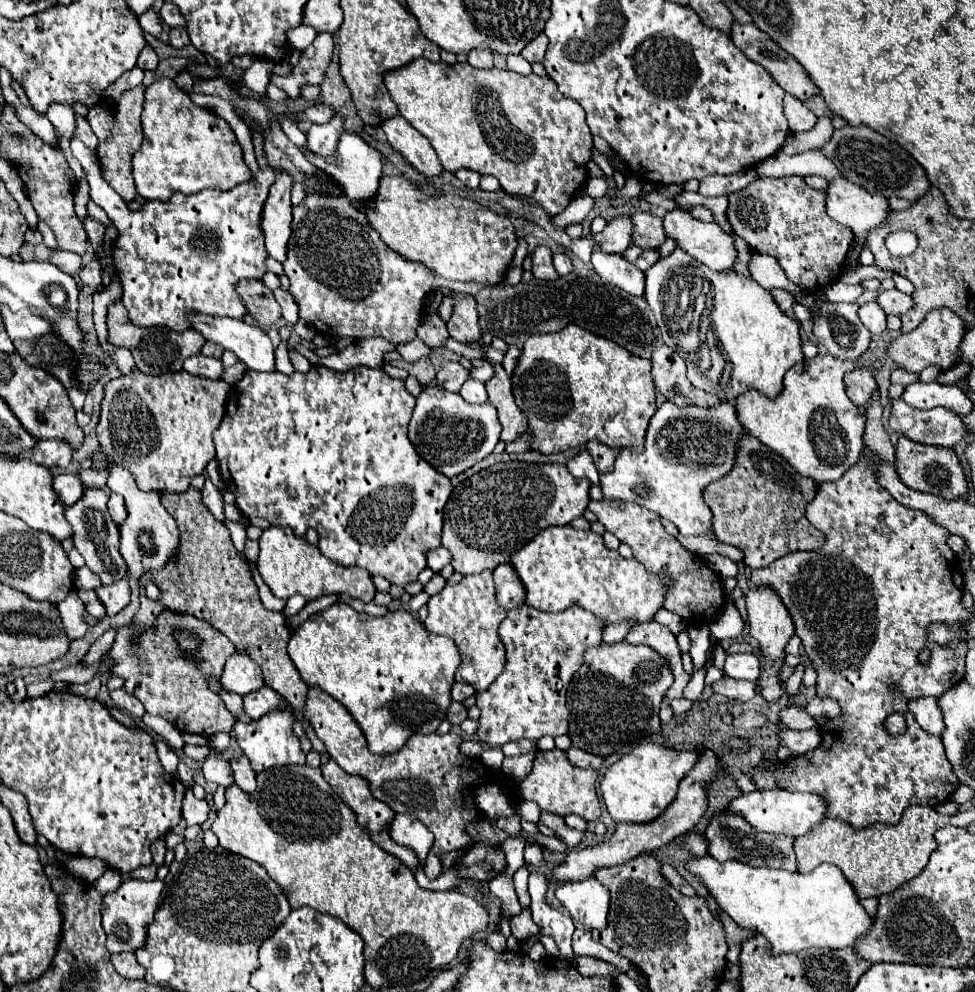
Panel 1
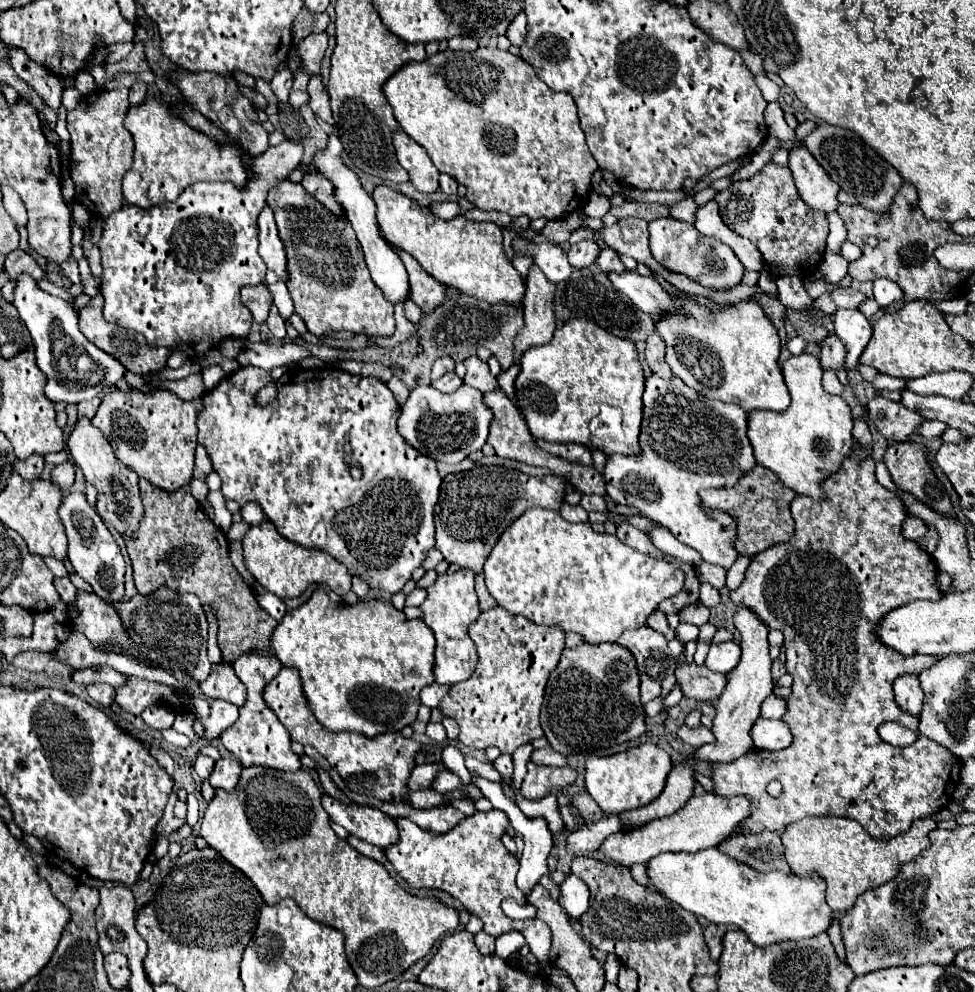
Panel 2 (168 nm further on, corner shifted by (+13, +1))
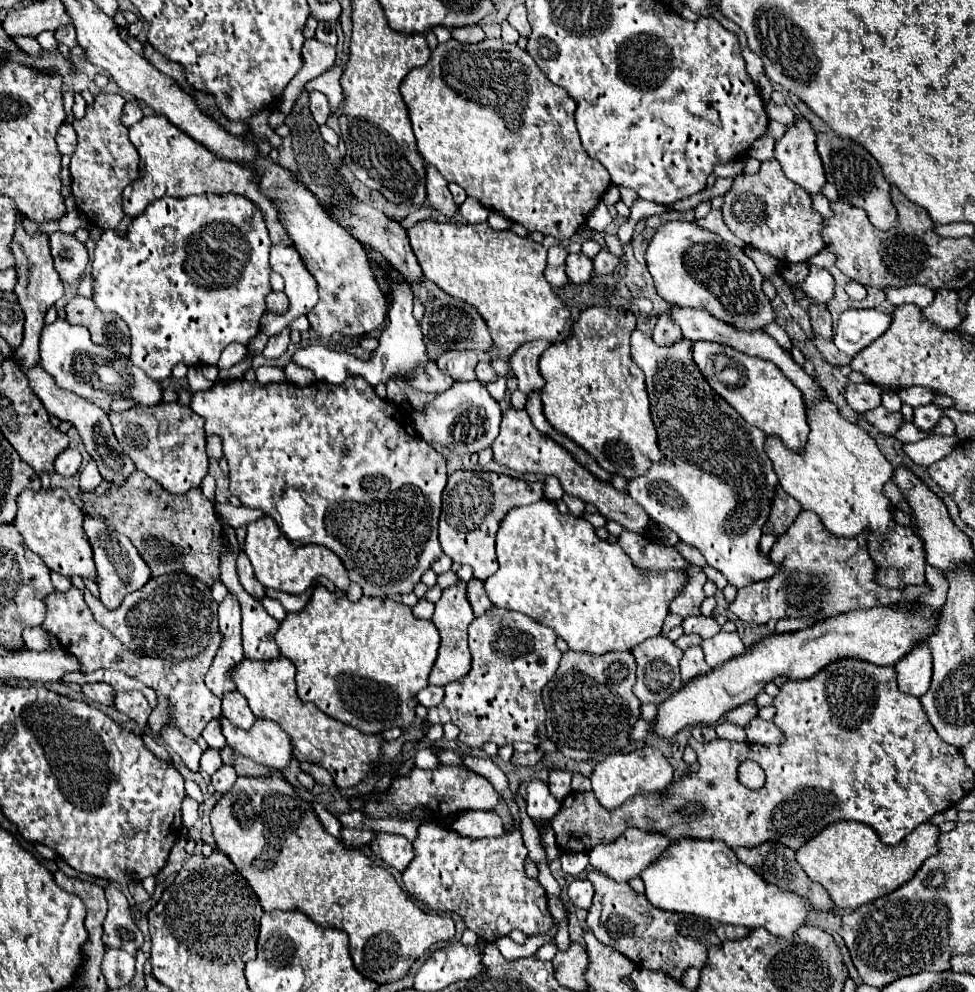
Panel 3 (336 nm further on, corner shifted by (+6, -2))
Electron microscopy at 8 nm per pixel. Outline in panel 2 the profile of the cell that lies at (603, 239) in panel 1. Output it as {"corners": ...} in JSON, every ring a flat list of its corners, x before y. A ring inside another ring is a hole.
{"corners":[[582,240,578,244,572,244,572,250,568,252,568,262,574,268,588,268,600,254,600,246,594,240]]}

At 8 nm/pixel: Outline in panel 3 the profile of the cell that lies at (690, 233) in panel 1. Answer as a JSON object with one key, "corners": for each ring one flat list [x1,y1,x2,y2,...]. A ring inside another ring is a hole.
{"corners":[[671,221,661,225,645,251,645,263,659,297,669,305,703,309,743,331,761,331,775,319,771,301,763,293,765,277,755,263,743,249,701,229,697,223]]}

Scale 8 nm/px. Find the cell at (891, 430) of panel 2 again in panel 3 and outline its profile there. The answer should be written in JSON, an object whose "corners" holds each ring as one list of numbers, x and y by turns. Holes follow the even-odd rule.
{"corners":[[883,405,871,409,869,413,863,413,863,419,867,419,871,425,875,425,881,433,889,433,889,435,895,433,903,423,901,413,891,413]]}

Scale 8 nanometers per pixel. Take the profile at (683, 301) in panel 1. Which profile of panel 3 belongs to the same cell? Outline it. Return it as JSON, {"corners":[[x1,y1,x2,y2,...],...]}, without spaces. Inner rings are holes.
{"corners":[[697,341,693,345,693,359,711,383,711,387,733,409,737,409,737,413,741,413,745,421,759,427,767,437,779,437,787,449,795,453,803,451,809,435,803,397,799,389,779,369,775,369,775,365,771,365,771,361,749,357,727,345,705,341]]}

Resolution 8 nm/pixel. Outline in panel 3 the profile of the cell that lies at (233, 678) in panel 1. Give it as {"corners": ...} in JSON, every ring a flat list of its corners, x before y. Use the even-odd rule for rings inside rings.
{"corners":[[237,691,223,695,221,715,229,719,233,725,237,725,239,729,251,729,251,725,255,723,255,715,251,713,245,697,241,697,241,693]]}

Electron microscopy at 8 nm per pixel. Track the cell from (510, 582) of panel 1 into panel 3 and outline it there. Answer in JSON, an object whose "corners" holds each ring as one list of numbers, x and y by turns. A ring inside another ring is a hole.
{"corners":[[471,579,467,583,467,599,471,601,471,607,473,607,475,617,479,617,487,609,491,609,491,601,489,601,485,589,483,589,483,581,479,581,479,579]]}

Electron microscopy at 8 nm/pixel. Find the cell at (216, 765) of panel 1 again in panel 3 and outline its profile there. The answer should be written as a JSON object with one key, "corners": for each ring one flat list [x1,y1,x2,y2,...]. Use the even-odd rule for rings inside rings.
{"corners":[[207,749,207,751,203,751,201,769,203,769,207,775,213,775,221,765,223,765,223,763,221,763,221,757,219,757,219,751,217,751,217,749]]}

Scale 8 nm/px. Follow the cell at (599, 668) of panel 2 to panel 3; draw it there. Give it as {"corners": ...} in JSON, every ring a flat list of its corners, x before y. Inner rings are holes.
{"corners":[[607,651,603,655,591,653,563,653,561,665,553,679,543,687,543,705,547,709,547,737,567,759,597,759,615,753,629,745,629,731,639,719,639,699,633,695,635,657,629,651]]}

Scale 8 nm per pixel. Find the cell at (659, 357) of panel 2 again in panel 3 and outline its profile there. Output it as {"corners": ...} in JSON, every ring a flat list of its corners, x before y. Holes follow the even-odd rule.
{"corners":[[669,309,663,311,663,313,659,315,659,319,657,319,655,329,653,329,653,339,655,339,655,343,659,343,659,345,671,345,671,343,679,341,679,337,683,337,679,325,675,325,675,323,671,321]]}

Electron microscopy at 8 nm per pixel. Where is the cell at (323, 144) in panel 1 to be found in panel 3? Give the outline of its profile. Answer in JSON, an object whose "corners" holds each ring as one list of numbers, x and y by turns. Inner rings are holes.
{"corners":[[191,195,183,199,173,199,173,197,163,197,159,201,153,201,145,213,135,217,125,235,117,235,117,231,105,231,101,235,101,241,97,241,97,247,93,251,93,263,91,263,91,275,93,275,93,301,101,311,115,311,121,315,121,319,127,323,129,333,131,333,131,361,141,367,149,377,153,379,167,379,171,375,171,369,177,363,193,365,193,367,203,367,203,365,217,365,221,351,229,343,243,343,247,345,261,327,261,317,267,311,265,307,265,297,271,293,271,283,269,283,269,233,263,221,263,213,245,197,241,195]]}

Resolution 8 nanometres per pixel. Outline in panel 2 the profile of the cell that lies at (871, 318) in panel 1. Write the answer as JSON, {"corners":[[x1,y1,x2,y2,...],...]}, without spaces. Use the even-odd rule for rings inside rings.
{"corners":[[842,308,834,316,834,326,836,326,836,336,844,342,848,350,846,370,850,370,852,366,858,364,858,358,872,336,872,326,860,310,842,310]]}

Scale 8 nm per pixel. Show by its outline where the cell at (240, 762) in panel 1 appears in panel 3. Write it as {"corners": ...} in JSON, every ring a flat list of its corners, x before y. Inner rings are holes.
{"corners":[[223,765,221,769,217,769,213,775,211,775,211,785,219,791,219,793,227,793,233,783,237,779,237,773,233,769,233,765]]}

